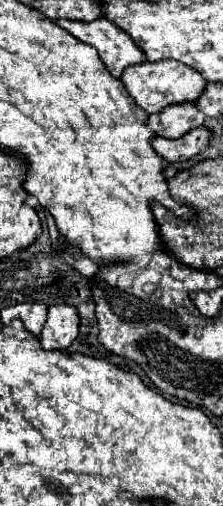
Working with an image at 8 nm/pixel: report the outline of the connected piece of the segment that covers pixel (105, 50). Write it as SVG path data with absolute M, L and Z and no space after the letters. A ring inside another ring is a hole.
M101 17L91 23L59 19L57 25L79 41L93 45L113 77L121 77L125 67L145 61L143 53L135 47L135 43L131 43L131 37L123 29L115 27L109 19Z

